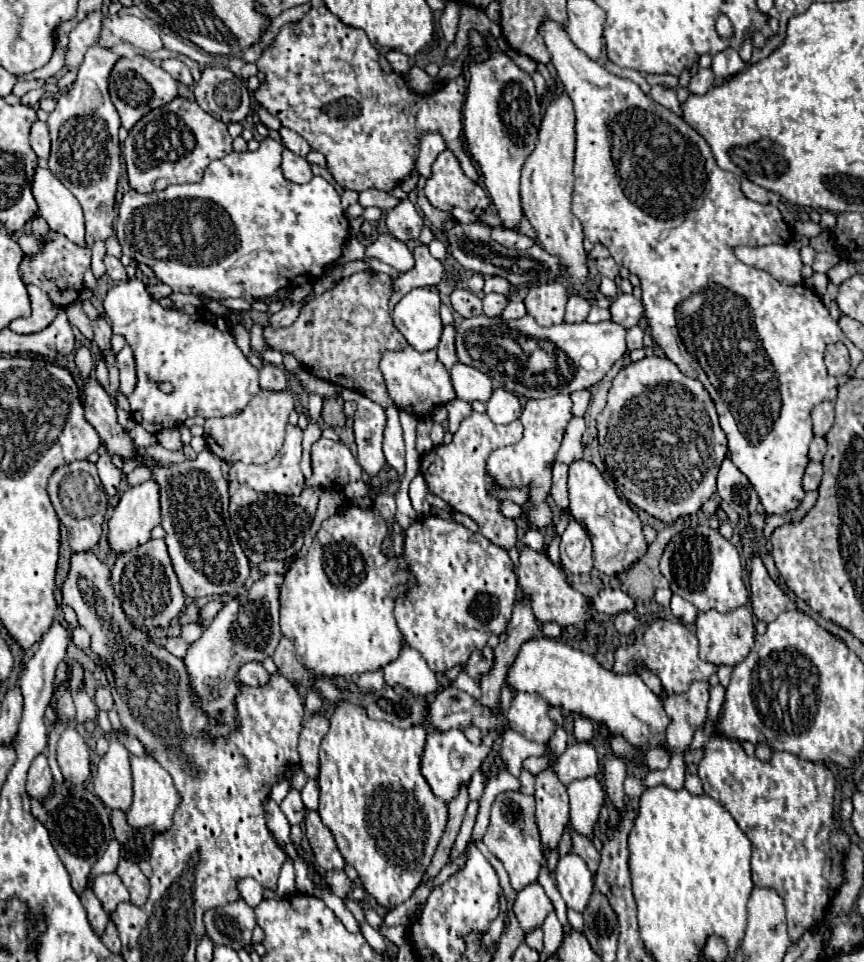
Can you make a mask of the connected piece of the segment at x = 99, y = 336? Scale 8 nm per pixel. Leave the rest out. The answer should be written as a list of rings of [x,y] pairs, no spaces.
[[[104,318],[94,320],[94,340],[96,340],[98,348],[100,348],[102,358],[104,358],[104,356],[108,354],[108,350],[110,350],[110,338],[112,338],[112,328],[110,328],[110,324],[108,324]]]

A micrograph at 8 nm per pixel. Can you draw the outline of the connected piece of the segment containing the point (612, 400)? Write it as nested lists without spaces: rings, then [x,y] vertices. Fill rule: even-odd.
[[[646,356],[644,360],[632,362],[630,366],[622,368],[616,374],[616,378],[612,380],[612,386],[608,390],[606,408],[598,414],[596,422],[598,422],[598,448],[600,448],[600,456],[604,458],[608,472],[614,476],[614,482],[616,482],[616,488],[620,490],[620,494],[626,500],[630,500],[634,506],[638,506],[640,510],[646,510],[654,518],[662,520],[664,524],[672,524],[680,516],[696,514],[702,508],[702,504],[716,492],[716,474],[718,474],[718,468],[720,468],[720,464],[722,464],[722,460],[724,460],[724,456],[728,452],[728,446],[726,446],[724,430],[718,424],[718,414],[716,414],[714,402],[712,402],[712,398],[708,396],[708,392],[704,390],[704,386],[698,380],[692,380],[692,378],[684,376],[666,356]]]

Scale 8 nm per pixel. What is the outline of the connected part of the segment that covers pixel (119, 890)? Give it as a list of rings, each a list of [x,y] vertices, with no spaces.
[[[116,872],[100,874],[94,880],[94,894],[108,914],[112,914],[120,902],[128,902],[128,890]]]

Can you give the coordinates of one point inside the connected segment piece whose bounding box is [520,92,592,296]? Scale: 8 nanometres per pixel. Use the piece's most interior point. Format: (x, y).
(547, 181)

